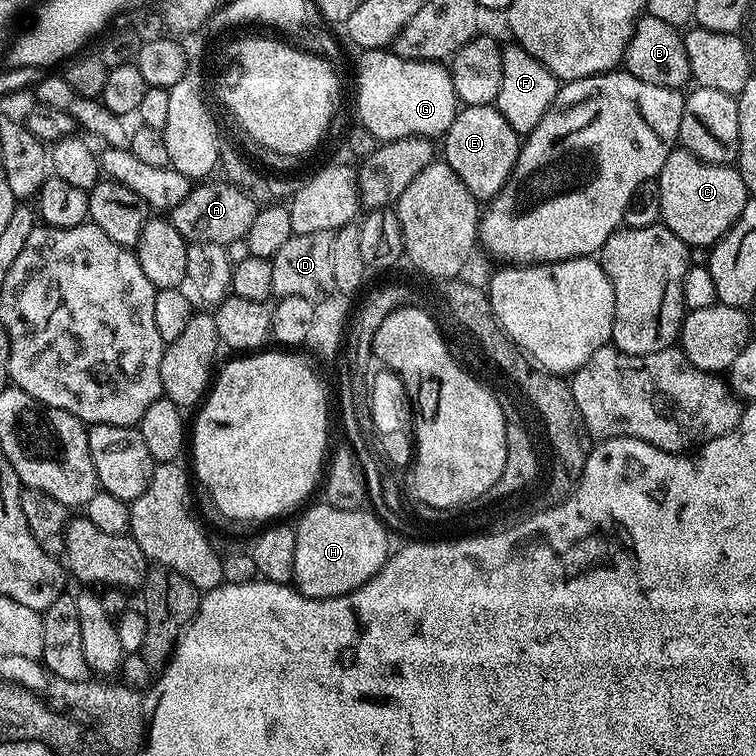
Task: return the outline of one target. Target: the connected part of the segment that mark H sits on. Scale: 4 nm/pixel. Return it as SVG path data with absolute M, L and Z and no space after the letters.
M327 502L319 503L301 518L300 524L295 525L294 584L303 596L325 600L353 592L380 573L390 549L390 534L382 530L381 520L371 510L338 510Z

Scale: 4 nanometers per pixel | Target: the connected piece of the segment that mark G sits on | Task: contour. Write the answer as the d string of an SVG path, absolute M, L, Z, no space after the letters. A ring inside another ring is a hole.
M369 48L359 55L354 107L370 135L380 142L407 136L443 137L458 111L452 73L443 63L407 60L383 48Z

